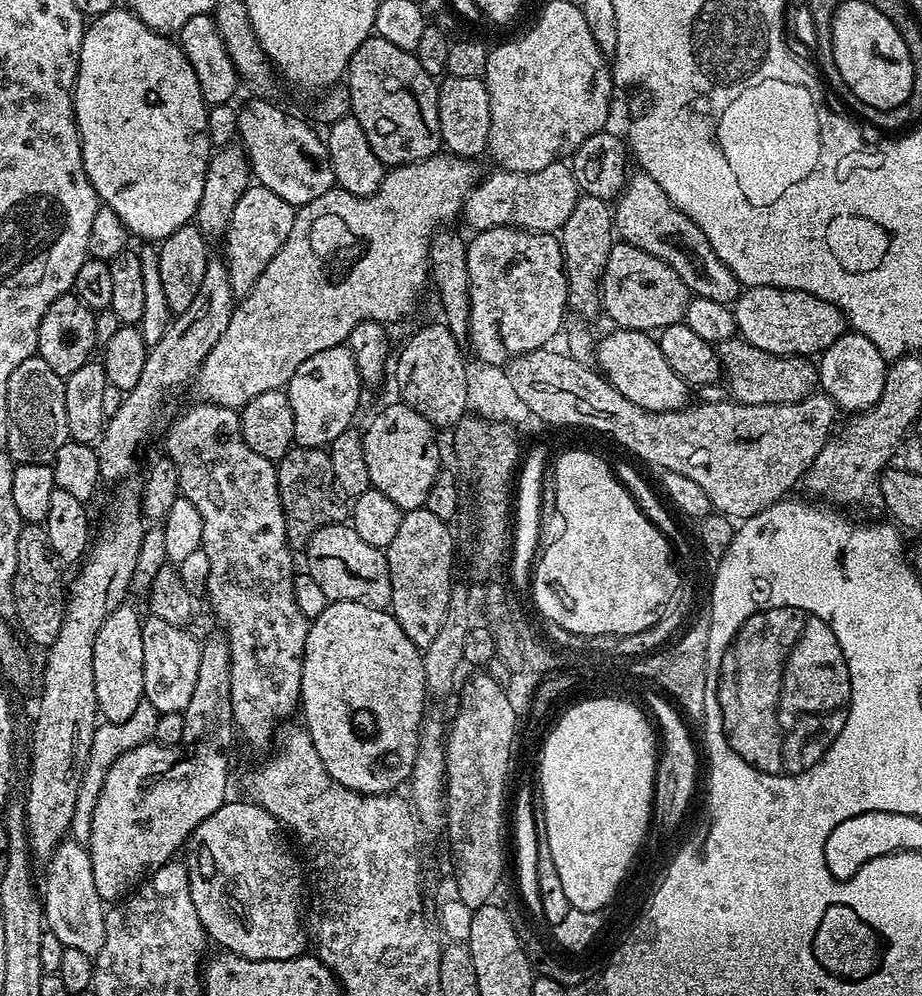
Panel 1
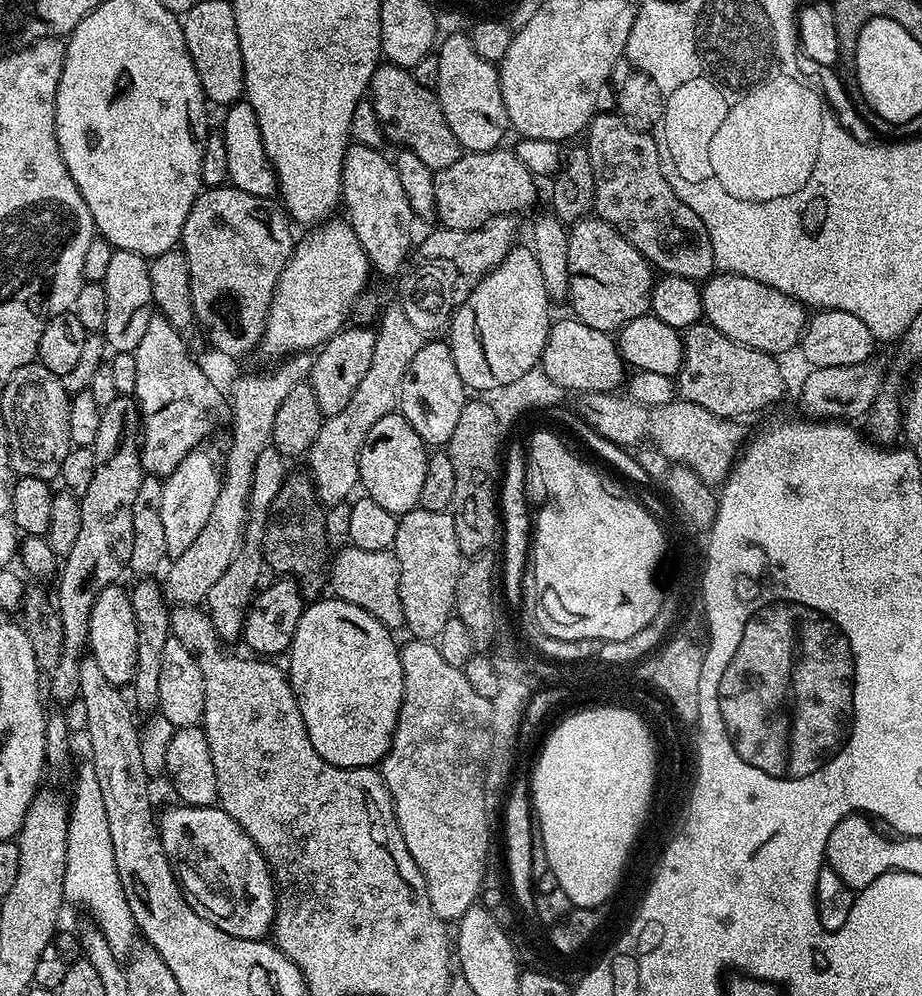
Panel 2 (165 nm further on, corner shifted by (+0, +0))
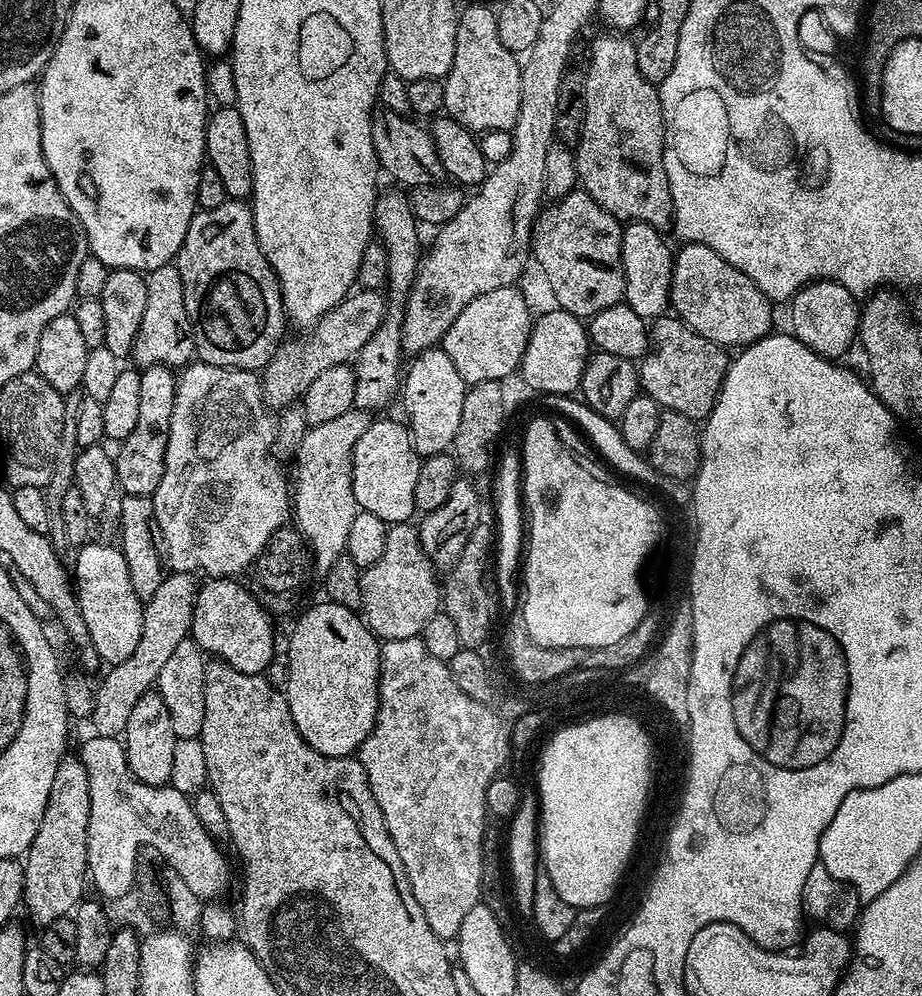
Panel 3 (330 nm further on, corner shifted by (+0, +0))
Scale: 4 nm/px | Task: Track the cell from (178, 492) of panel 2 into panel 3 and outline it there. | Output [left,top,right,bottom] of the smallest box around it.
[151,362,290,578]

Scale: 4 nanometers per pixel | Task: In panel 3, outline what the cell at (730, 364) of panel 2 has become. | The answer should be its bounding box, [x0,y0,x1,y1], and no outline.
[638,314,729,422]

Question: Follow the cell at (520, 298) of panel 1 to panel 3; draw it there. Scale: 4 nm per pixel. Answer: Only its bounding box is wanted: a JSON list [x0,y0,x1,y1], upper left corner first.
[442,286,534,386]

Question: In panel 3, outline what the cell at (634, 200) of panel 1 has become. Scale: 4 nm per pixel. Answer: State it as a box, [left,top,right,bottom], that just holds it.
[574,30,674,230]

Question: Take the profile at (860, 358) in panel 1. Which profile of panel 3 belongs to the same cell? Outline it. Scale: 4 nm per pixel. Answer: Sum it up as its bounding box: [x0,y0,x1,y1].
[790,280,861,358]

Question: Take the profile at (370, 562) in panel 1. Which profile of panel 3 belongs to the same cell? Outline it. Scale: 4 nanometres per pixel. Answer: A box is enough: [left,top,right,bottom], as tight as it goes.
[360,522,442,641]

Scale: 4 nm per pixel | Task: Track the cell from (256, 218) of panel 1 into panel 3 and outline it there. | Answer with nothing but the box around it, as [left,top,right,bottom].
[174,199,286,372]

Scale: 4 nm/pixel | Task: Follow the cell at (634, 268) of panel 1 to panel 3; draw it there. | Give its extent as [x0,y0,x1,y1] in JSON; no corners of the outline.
[531,190,624,318]

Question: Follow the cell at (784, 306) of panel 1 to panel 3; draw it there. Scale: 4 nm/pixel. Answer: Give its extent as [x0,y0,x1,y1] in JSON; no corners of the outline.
[668,243,773,350]

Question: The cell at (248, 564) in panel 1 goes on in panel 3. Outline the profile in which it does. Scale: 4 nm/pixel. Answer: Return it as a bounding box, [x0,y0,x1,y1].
[115,364,177,496]

